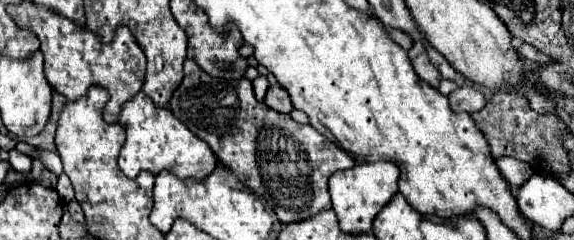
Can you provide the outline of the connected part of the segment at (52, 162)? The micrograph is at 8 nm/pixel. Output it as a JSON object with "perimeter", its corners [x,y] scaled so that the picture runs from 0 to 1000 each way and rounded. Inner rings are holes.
{"perimeter":[[[61,613],[57,646],[54,646],[57,671],[71,671],[85,713],[92,713],[96,729],[106,729],[110,721],[110,688],[106,688],[106,654],[92,629],[82,629],[82,621],[71,621],[71,613]]]}

